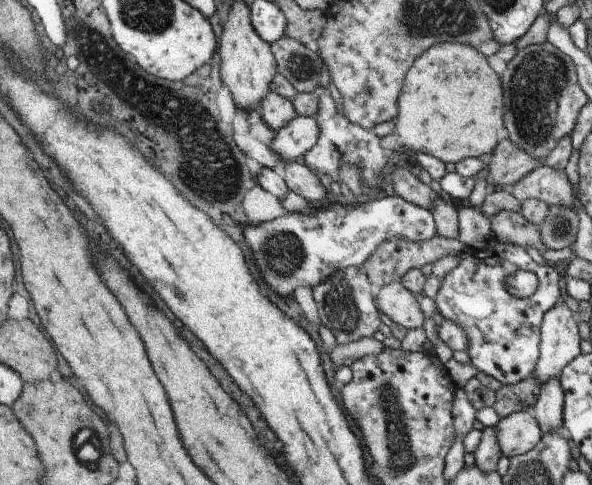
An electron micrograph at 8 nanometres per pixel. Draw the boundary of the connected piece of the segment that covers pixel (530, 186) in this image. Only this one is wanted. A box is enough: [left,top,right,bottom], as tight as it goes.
[510,164,576,210]

